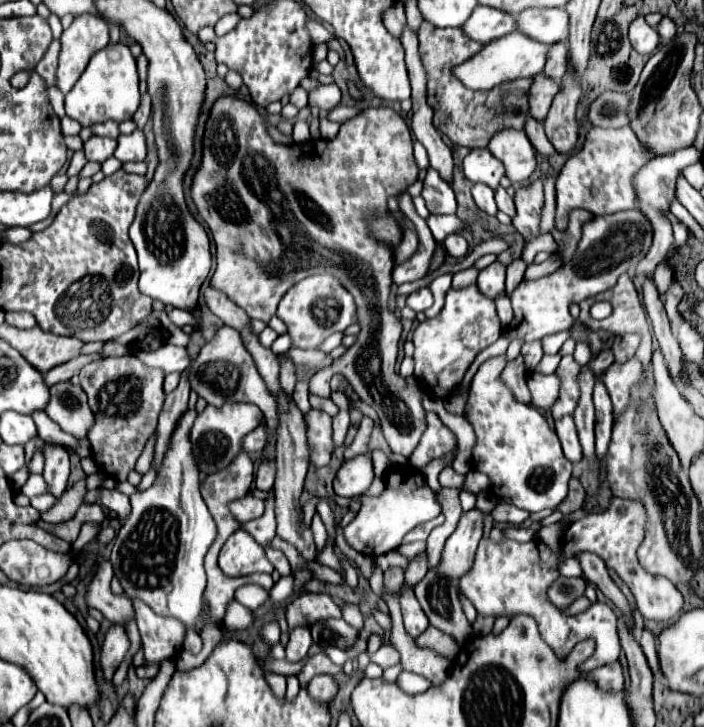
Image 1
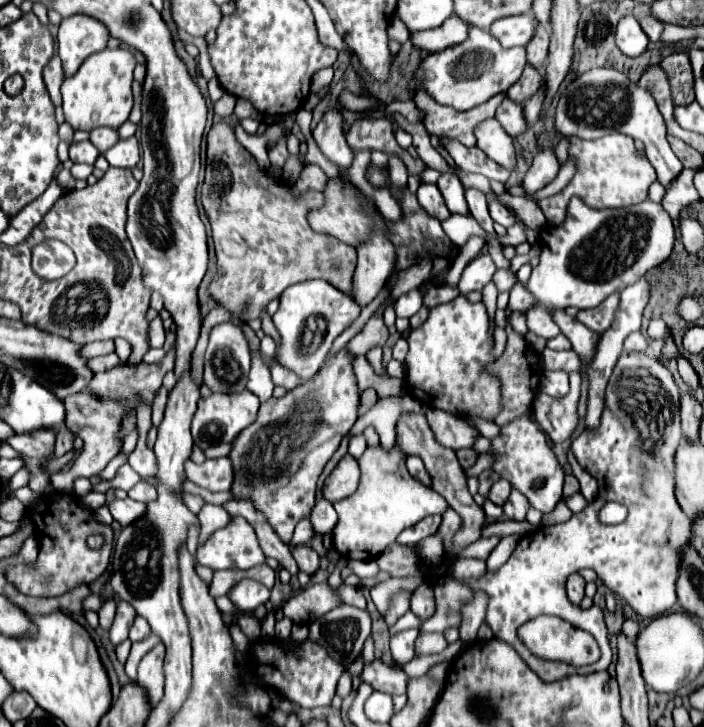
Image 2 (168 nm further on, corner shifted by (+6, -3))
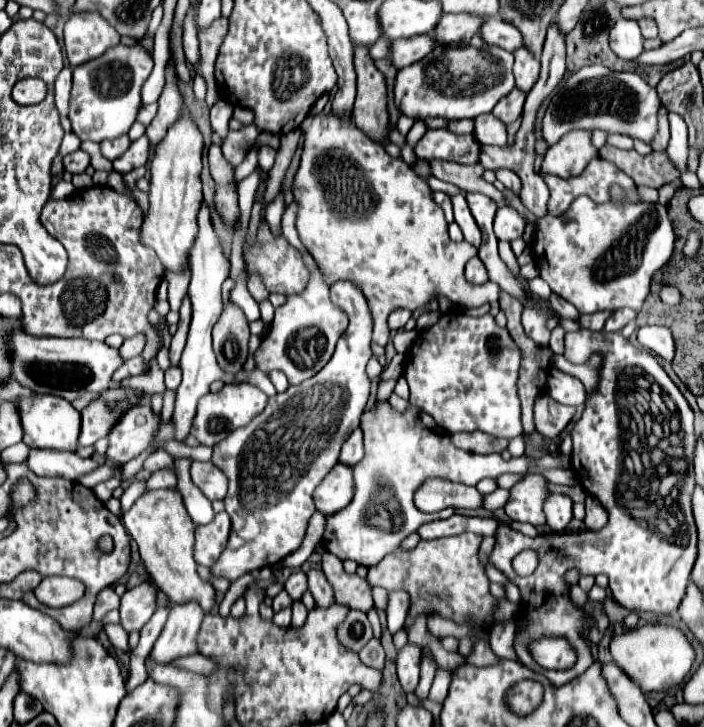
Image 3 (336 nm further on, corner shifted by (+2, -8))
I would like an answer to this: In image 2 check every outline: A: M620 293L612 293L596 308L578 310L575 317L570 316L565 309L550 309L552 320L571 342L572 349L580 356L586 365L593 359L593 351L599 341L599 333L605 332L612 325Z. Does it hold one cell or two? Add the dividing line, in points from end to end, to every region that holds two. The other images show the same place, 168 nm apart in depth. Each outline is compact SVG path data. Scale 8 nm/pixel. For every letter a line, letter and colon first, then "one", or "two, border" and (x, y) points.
A: two, border (574, 317), (586, 326), (598, 333)

